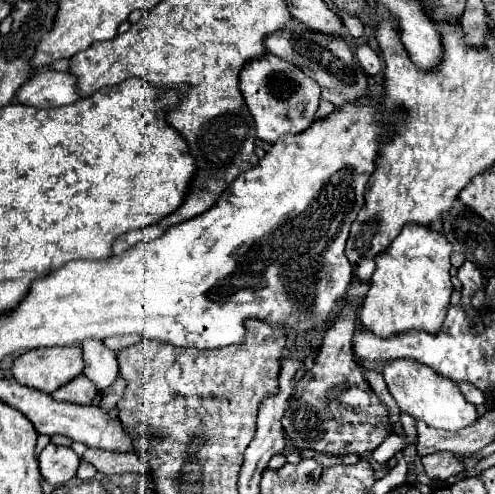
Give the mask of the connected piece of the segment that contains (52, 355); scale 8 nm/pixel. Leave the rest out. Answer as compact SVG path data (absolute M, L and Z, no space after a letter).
M77 345L31 349L15 359L11 371L21 385L53 393L83 373L83 353Z

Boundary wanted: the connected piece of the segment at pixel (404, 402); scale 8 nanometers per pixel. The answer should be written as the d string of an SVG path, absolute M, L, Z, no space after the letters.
M395 359L385 363L383 377L389 387L389 393L397 401L399 409L415 417L417 421L425 421L431 427L439 427L447 431L459 431L463 427L471 427L479 421L477 407L469 403L457 385L441 375L437 375L431 367L413 361L413 359Z

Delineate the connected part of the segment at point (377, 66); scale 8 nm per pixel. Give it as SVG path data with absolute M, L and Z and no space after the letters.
M359 45L355 55L357 55L357 61L361 63L361 67L365 69L365 73L377 75L381 71L381 61L379 61L377 53L369 45Z

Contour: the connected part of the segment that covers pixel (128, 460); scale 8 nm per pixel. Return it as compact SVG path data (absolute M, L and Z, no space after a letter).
M87 449L83 459L91 463L97 471L113 475L113 473L127 473L133 471L133 455L131 453L113 453L103 449Z

